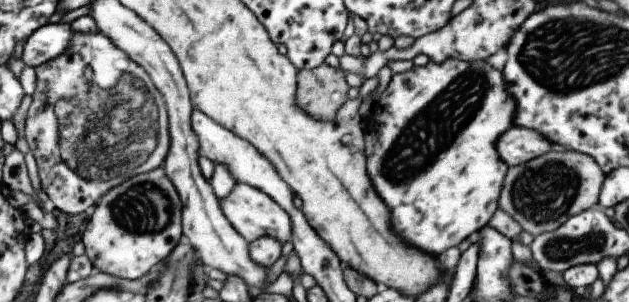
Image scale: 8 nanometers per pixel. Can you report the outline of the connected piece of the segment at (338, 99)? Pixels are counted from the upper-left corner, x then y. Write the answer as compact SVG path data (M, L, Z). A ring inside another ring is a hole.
M324 63L315 69L298 71L294 103L318 121L334 121L338 109L346 103L346 74Z

